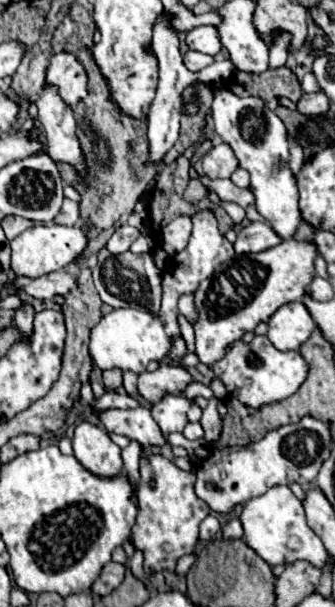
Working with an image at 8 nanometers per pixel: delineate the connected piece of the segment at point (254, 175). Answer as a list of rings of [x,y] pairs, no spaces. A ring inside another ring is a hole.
[[[213,85],[213,87],[217,87],[217,91],[213,91],[213,105],[211,105],[211,109],[213,109],[213,119],[215,119],[215,131],[223,137],[223,141],[225,143],[229,143],[231,145],[231,149],[235,151],[235,157],[239,159],[239,165],[241,167],[245,167],[249,173],[251,173],[251,187],[255,189],[255,205],[257,205],[257,211],[269,221],[269,225],[271,225],[271,229],[281,237],[281,239],[291,239],[293,235],[295,235],[295,231],[297,231],[297,227],[299,227],[299,223],[301,223],[301,213],[299,213],[299,207],[297,207],[297,199],[299,199],[299,193],[297,193],[297,179],[293,177],[293,173],[289,171],[289,139],[287,139],[287,131],[285,131],[285,125],[283,125],[283,121],[267,107],[267,103],[265,101],[261,101],[259,97],[245,97],[245,99],[241,99],[241,97],[237,97],[237,95],[233,95],[231,91],[225,91],[225,89],[221,89],[219,85]]]

